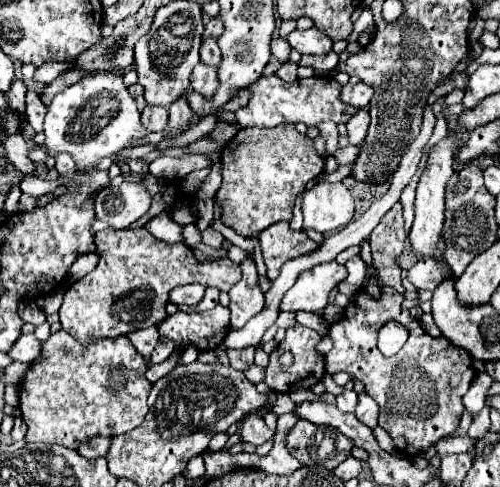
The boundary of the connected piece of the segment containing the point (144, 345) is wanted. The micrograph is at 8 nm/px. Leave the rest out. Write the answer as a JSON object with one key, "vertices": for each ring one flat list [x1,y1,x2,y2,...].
{"vertices":[[148,327,148,329,140,329,140,331,132,331,126,335,130,339,130,343,136,347,136,351,140,351,144,357,150,357,152,349,158,345,158,335,156,335,156,327]]}

